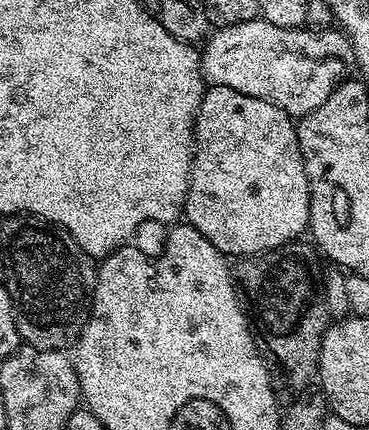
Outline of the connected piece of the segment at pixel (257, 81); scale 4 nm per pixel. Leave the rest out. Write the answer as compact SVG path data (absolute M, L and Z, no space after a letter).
M262 17L251 22L220 26L201 46L204 79L217 86L228 86L237 92L269 100L286 114L308 114L325 104L337 80L344 77L339 46L325 35L310 28L290 30L274 26L264 22Z

